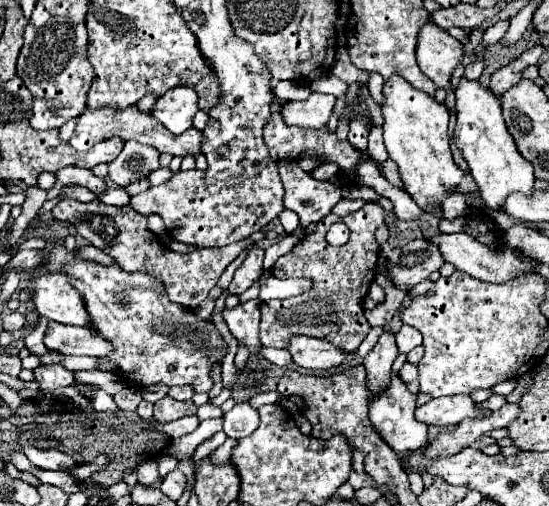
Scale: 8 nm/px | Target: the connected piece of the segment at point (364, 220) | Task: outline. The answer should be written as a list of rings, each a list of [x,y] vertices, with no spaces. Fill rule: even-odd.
[[[366,202],[358,212],[352,212],[344,218],[330,214],[318,222],[318,230],[312,236],[302,238],[288,254],[278,258],[272,274],[276,278],[310,278],[312,288],[308,292],[316,294],[316,306],[262,306],[260,342],[264,346],[286,348],[294,336],[312,336],[324,338],[334,346],[340,346],[344,352],[358,350],[360,342],[370,332],[370,324],[364,318],[362,300],[374,282],[380,252],[374,232],[380,224],[384,224],[384,216],[384,208],[372,202]],[[334,222],[344,222],[350,228],[350,240],[340,248],[334,248],[326,242],[326,232]]]

